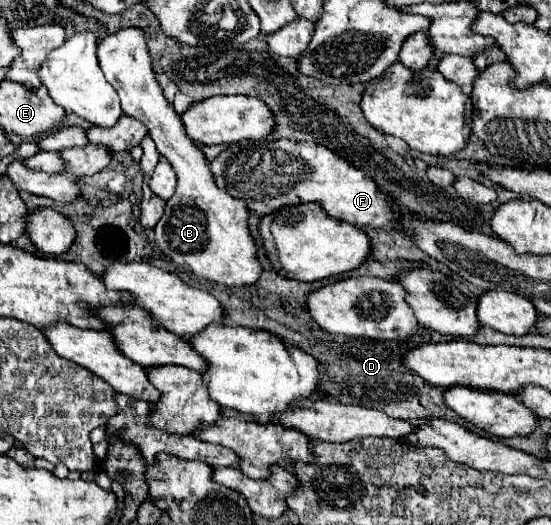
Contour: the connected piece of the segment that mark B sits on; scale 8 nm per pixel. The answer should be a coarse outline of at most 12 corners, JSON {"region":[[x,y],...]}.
{"region":[[140,28],[98,44],[124,114],[148,126],[178,186],[156,244],[196,276],[262,276],[244,200],[164,98]]}

